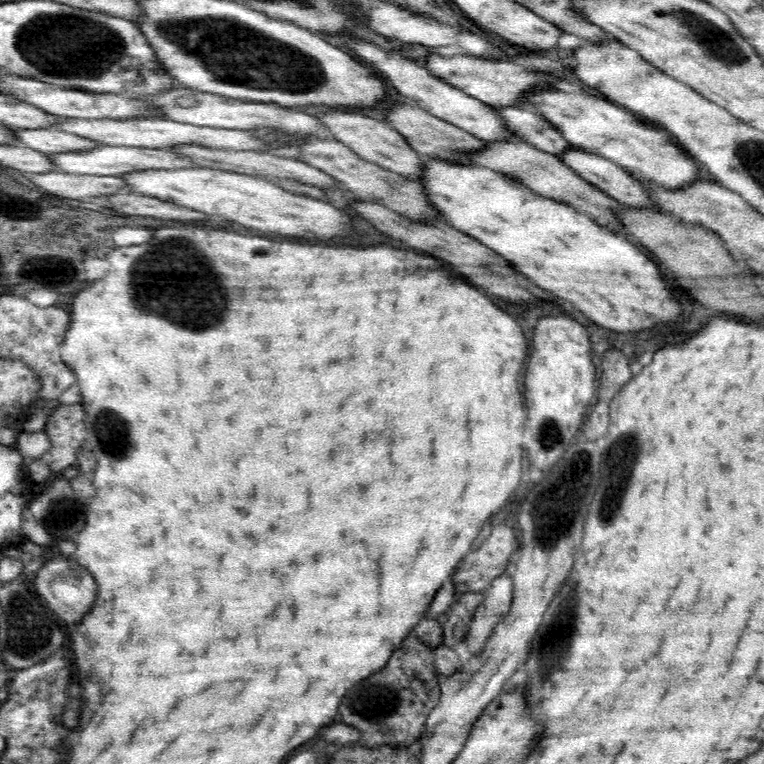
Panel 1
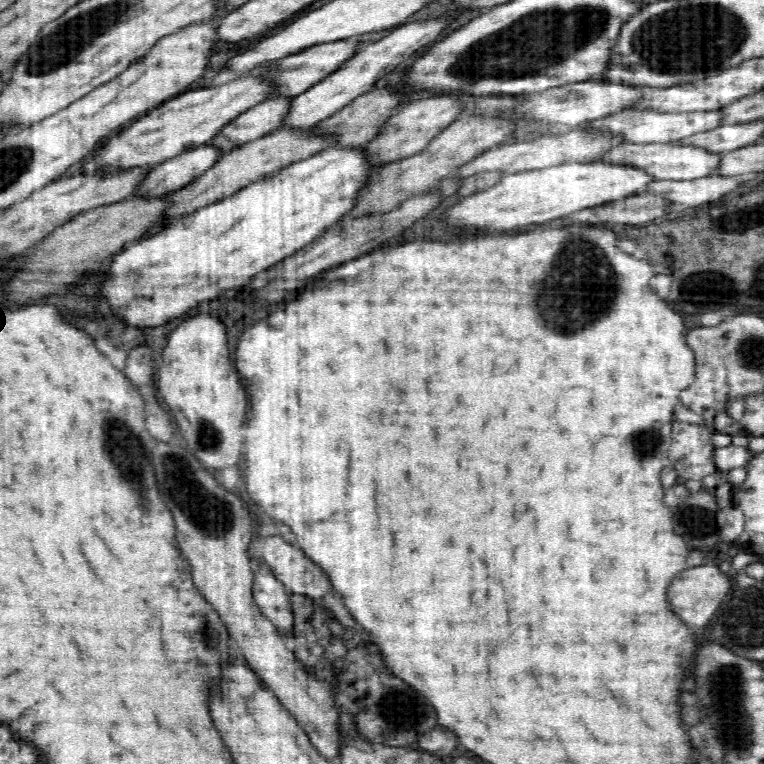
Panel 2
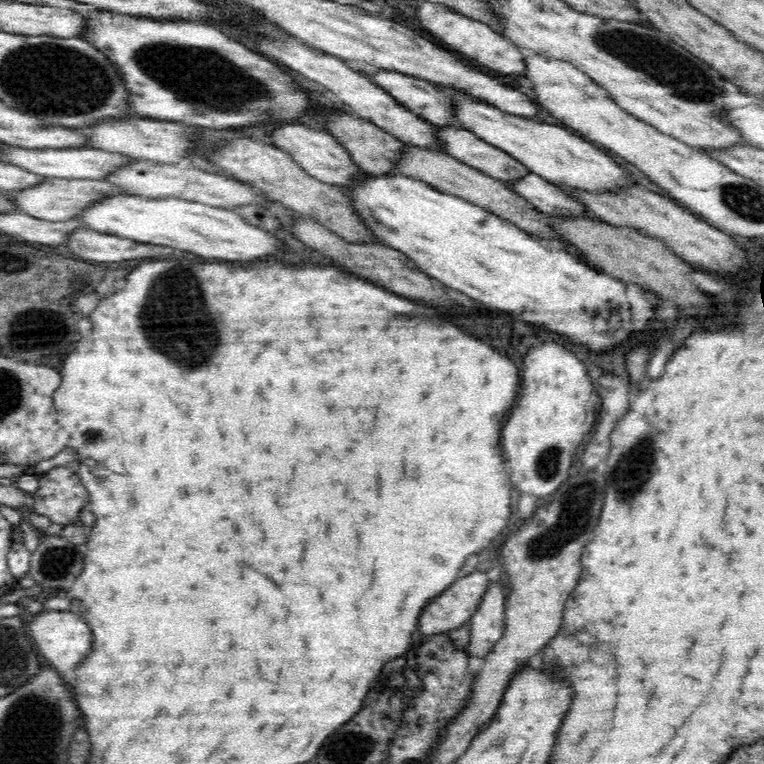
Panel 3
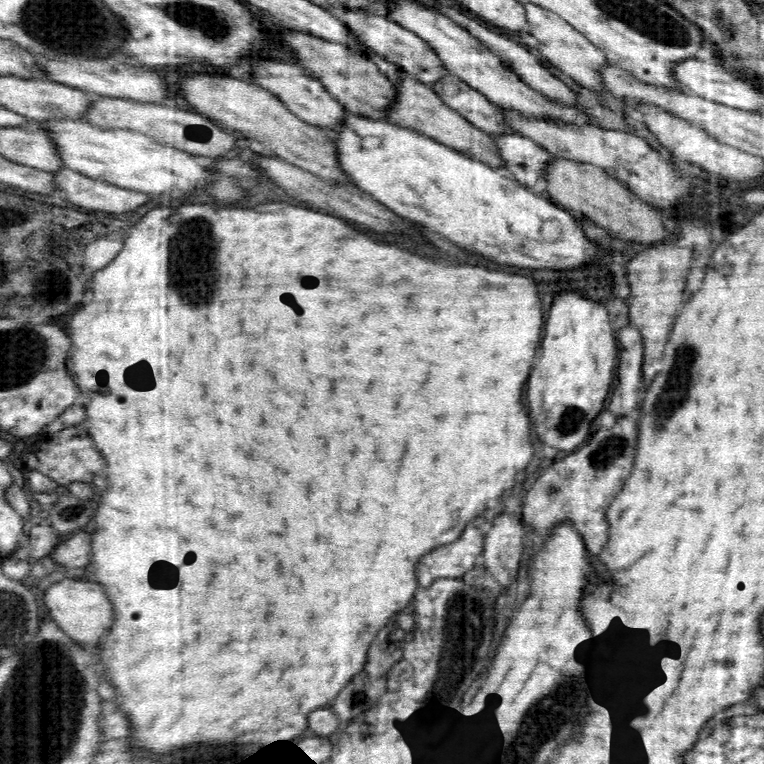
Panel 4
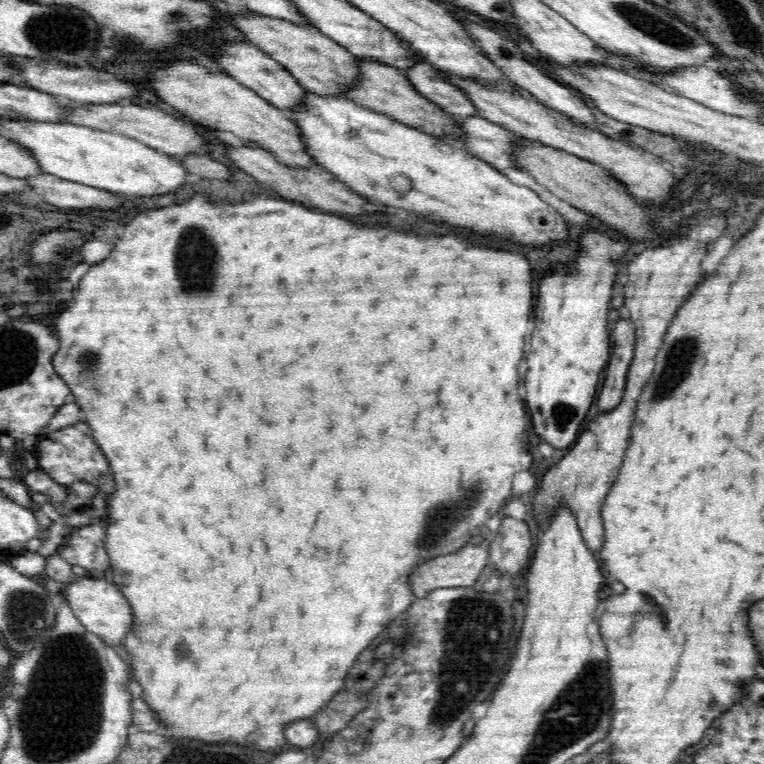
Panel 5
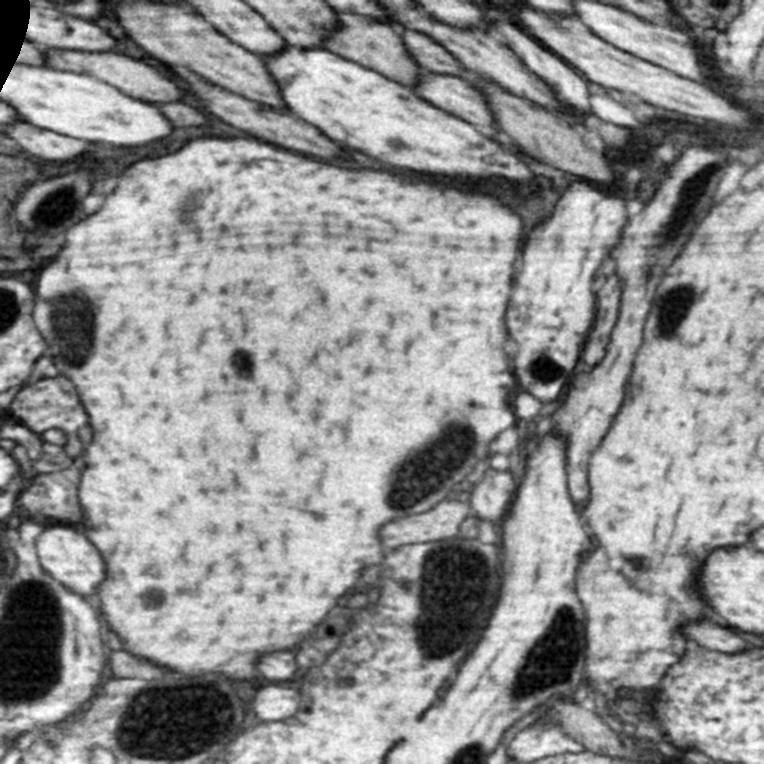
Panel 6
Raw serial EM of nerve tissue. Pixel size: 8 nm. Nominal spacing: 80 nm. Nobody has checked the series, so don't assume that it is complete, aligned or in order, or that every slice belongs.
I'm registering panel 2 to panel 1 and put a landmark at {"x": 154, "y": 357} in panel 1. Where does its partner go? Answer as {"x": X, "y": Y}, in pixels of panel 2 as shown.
{"x": 604, "y": 369}

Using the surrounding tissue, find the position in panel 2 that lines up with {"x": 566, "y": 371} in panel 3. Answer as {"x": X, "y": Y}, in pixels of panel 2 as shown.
{"x": 184, "y": 336}

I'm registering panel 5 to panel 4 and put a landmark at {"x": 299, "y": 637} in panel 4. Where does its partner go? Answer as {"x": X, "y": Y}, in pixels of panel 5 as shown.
{"x": 284, "y": 650}

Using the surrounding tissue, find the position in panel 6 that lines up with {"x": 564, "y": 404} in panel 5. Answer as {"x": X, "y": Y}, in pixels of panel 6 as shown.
{"x": 548, "y": 365}

